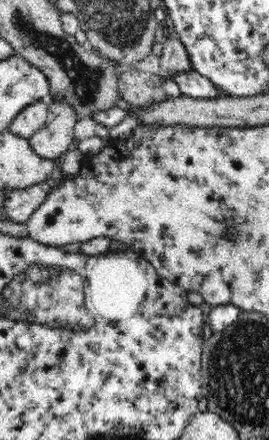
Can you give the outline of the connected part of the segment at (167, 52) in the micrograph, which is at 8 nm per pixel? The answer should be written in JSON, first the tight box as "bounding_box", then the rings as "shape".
{"bounding_box":[159,38,193,80],"shape":[[[166,38],[164,50],[160,55],[159,76],[164,80],[173,80],[178,73],[192,71],[193,66],[182,42],[178,38]]]}

